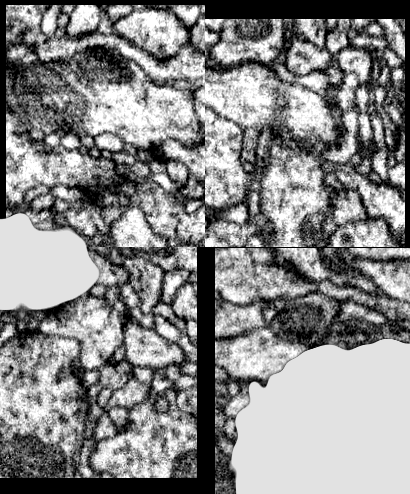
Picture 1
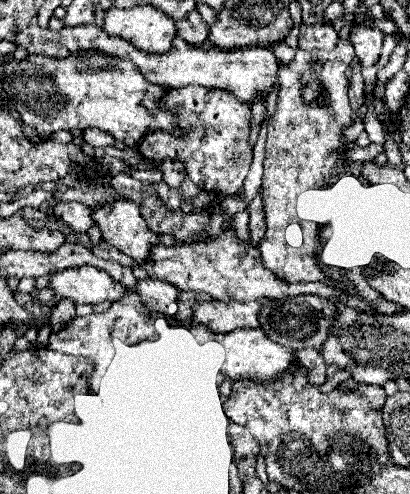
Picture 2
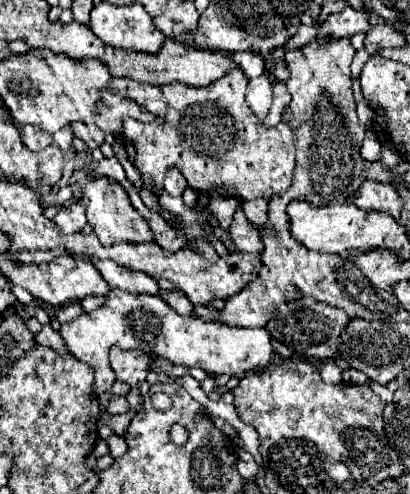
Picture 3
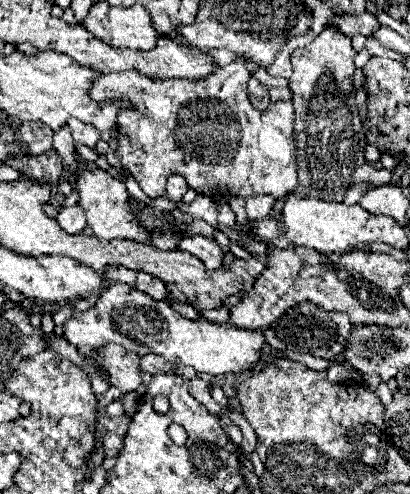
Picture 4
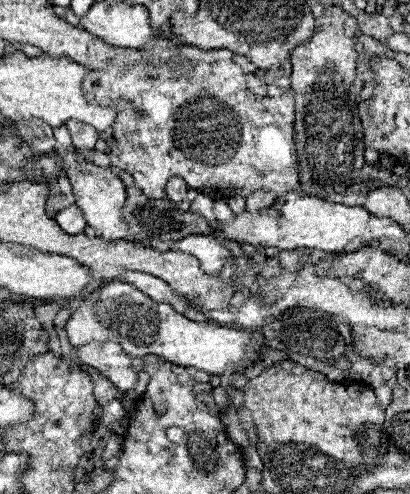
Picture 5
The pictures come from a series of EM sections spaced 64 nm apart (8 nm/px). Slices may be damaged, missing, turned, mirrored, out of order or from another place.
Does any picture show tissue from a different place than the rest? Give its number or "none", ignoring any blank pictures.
none

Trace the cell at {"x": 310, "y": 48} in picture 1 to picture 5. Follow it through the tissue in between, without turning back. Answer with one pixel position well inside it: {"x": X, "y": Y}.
{"x": 379, "y": 27}

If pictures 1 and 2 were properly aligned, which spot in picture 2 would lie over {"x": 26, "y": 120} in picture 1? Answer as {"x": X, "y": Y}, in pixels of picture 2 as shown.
{"x": 20, "y": 116}

